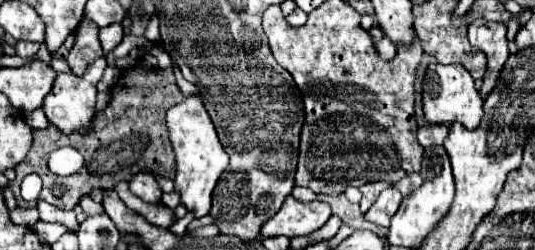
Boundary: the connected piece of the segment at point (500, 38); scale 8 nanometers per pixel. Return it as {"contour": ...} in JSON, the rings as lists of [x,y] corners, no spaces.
{"contour":[[[475,21],[469,27],[469,41],[471,45],[477,45],[479,49],[485,51],[487,55],[487,63],[489,63],[489,71],[483,77],[483,87],[481,87],[481,99],[485,99],[485,95],[489,95],[499,79],[499,73],[509,57],[509,49],[507,49],[507,27],[505,25],[497,25],[497,23],[481,23]]]}

